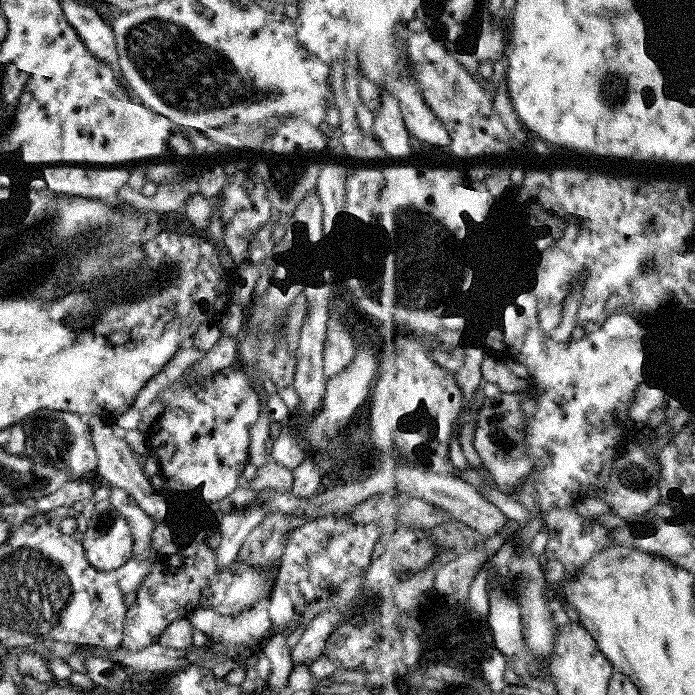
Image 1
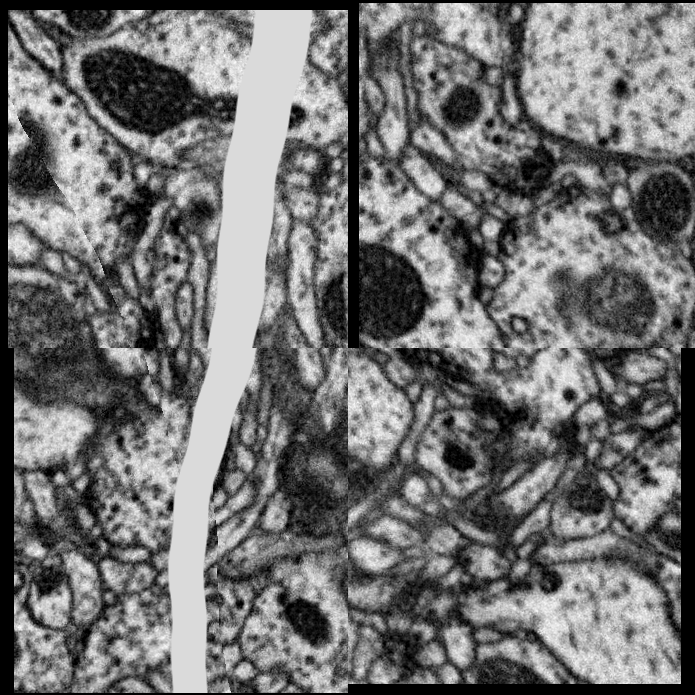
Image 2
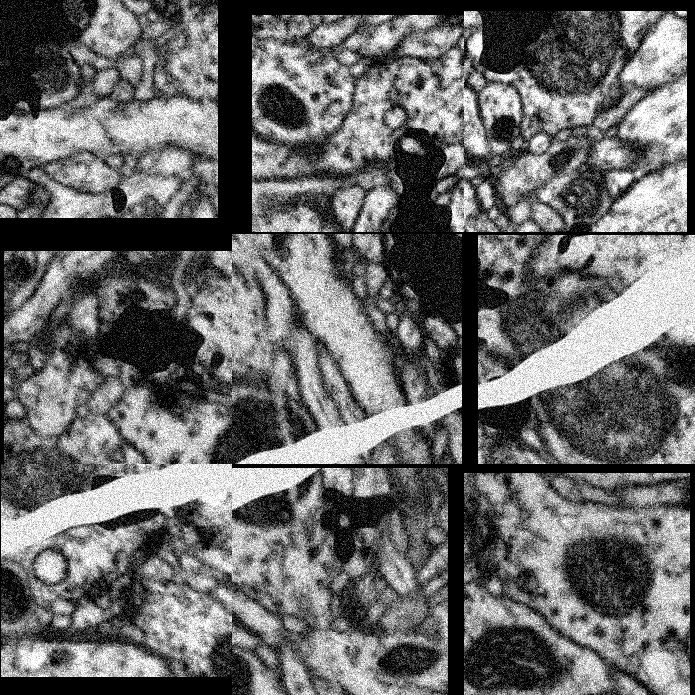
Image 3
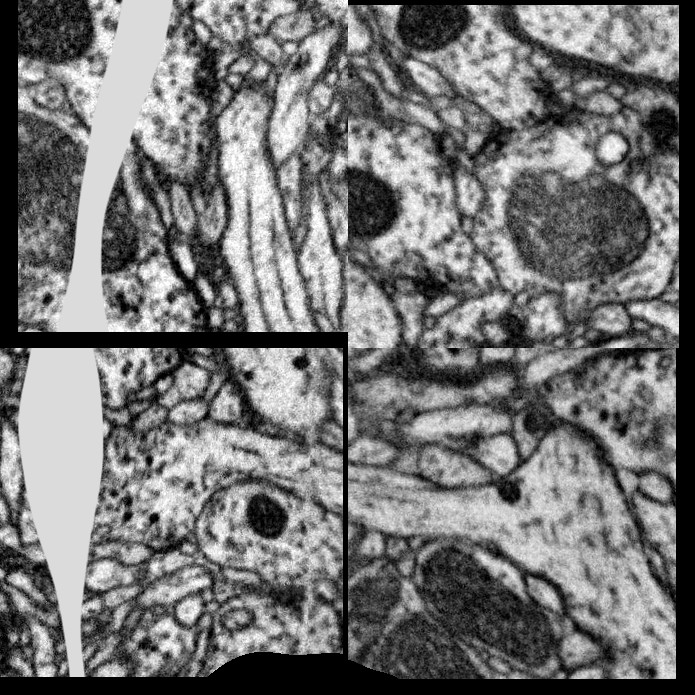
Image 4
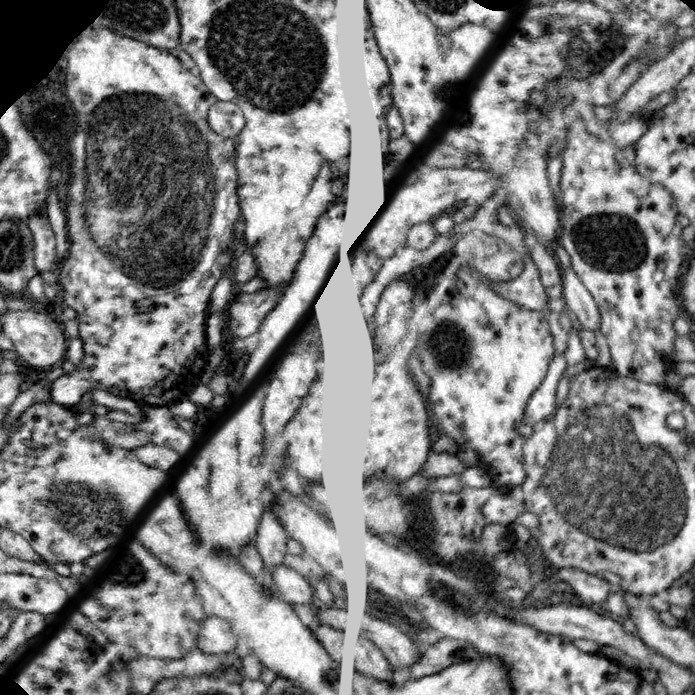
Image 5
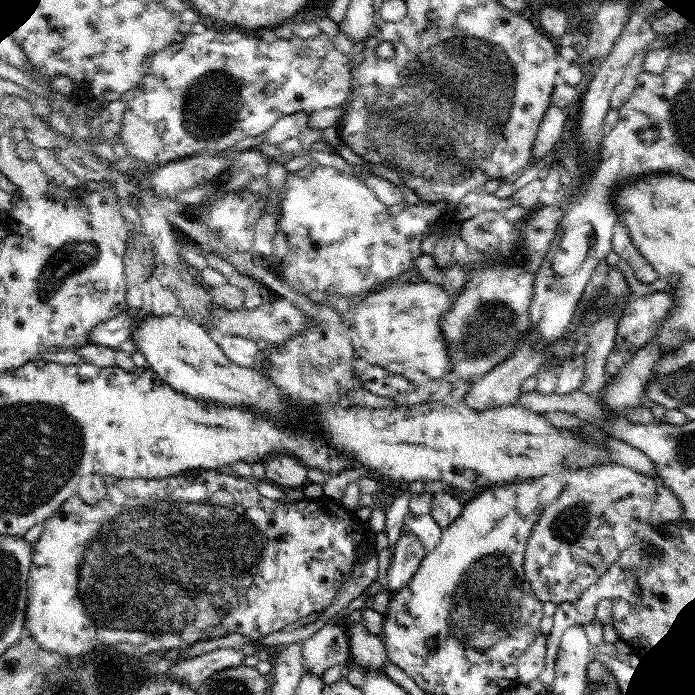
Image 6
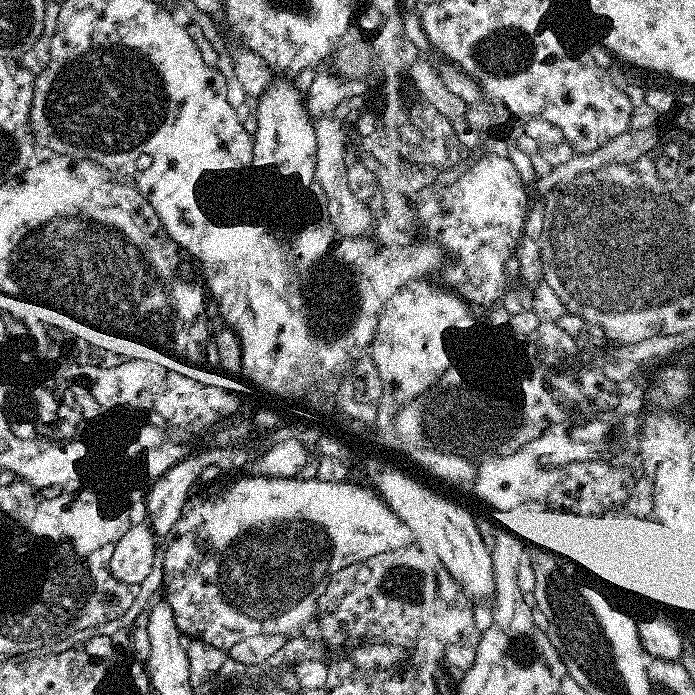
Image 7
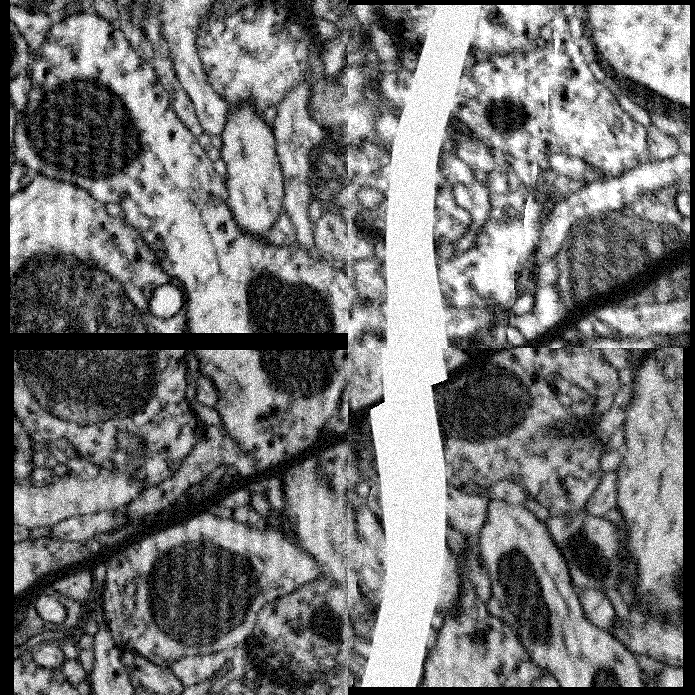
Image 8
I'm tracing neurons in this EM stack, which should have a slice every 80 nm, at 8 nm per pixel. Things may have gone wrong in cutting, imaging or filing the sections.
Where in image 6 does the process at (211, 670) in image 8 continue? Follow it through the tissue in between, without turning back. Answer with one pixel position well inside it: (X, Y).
(529, 668)

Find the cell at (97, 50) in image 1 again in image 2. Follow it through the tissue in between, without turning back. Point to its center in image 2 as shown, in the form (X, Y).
(38, 45)

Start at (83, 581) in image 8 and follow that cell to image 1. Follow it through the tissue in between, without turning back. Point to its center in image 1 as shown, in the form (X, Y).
(107, 545)

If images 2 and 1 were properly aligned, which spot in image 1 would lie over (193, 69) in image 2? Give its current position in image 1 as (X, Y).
(237, 48)

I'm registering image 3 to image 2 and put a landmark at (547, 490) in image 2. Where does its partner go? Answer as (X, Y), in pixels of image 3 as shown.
(45, 280)

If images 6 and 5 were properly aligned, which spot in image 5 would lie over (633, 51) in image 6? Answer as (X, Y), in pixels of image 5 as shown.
(657, 673)

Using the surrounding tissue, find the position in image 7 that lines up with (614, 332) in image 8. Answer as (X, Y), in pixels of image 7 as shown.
(609, 334)

